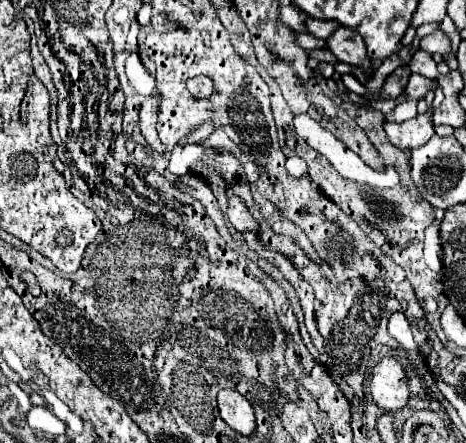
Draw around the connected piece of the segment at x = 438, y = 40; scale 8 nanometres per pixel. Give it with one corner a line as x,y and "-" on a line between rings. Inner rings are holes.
436,28
432,34
428,34
426,38
422,38
420,48
426,50
426,52
430,52
430,54
438,52
438,54
444,56
446,52
450,52
450,38
440,28

